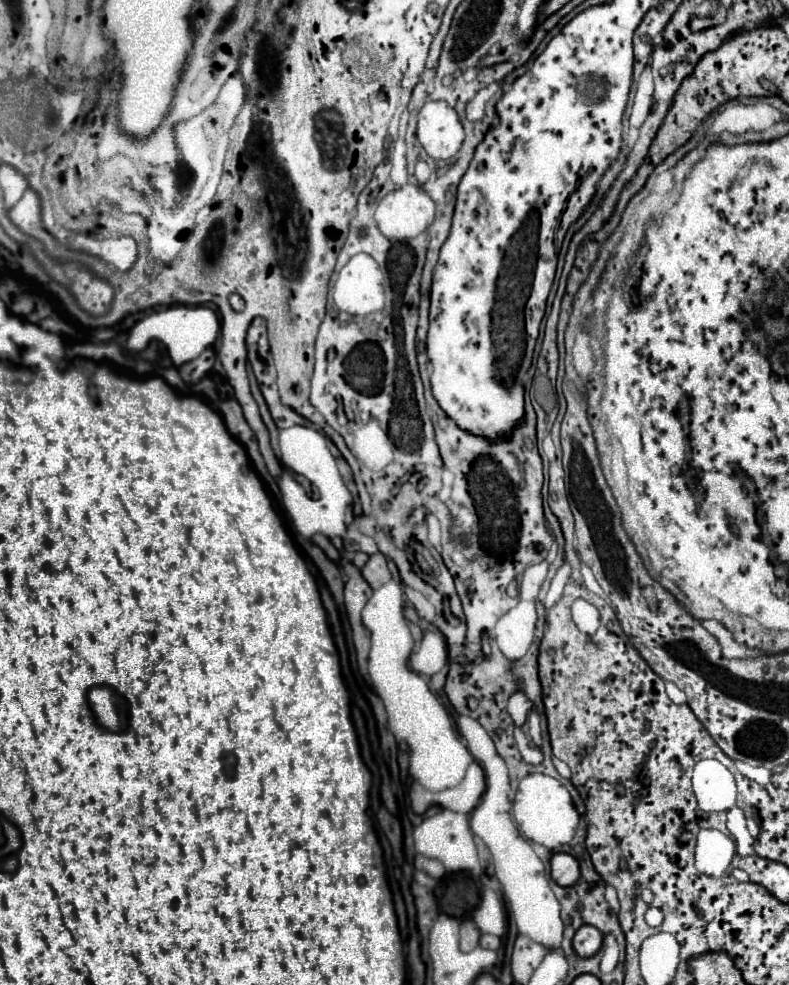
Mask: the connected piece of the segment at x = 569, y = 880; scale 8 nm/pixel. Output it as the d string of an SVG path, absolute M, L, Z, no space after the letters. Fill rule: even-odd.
M554 853L550 865L552 865L552 879L560 887L572 887L580 879L578 861L568 853Z

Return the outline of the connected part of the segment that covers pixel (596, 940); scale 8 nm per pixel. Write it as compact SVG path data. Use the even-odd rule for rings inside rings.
M582 925L574 935L574 951L580 957L592 957L602 947L602 933L592 925Z

